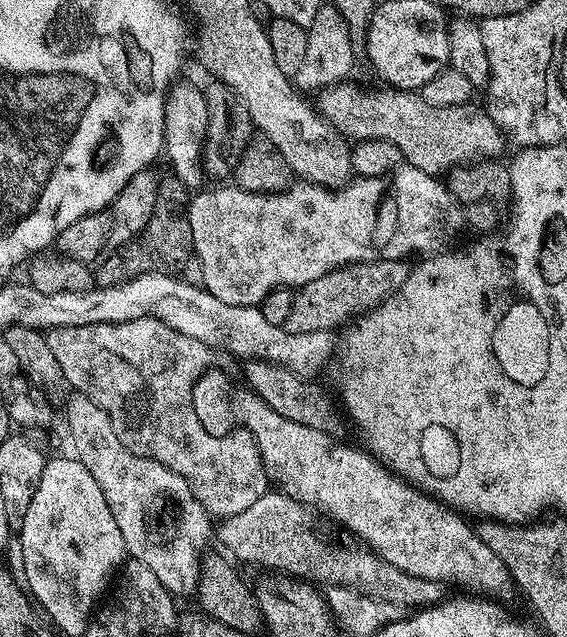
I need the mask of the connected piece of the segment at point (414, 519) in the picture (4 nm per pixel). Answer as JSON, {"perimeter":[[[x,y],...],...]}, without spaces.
{"perimeter":[[[216,369],[207,370],[203,373],[202,378],[196,383],[193,395],[194,410],[196,417],[200,419],[200,423],[209,433],[218,433],[218,413],[222,413],[222,417],[226,421],[234,421],[230,423],[241,423],[245,428],[249,429],[250,434],[256,439],[258,450],[262,456],[264,463],[264,471],[266,472],[266,480],[271,486],[277,487],[281,492],[287,493],[294,501],[301,501],[303,506],[318,504],[326,513],[331,513],[338,521],[343,521],[352,532],[358,533],[358,537],[363,546],[369,547],[373,552],[377,553],[388,563],[392,563],[392,567],[400,567],[400,571],[408,571],[408,575],[416,575],[420,579],[432,579],[433,581],[442,582],[443,586],[450,587],[455,585],[458,589],[463,589],[466,595],[484,595],[480,593],[502,593],[506,588],[511,588],[512,580],[508,567],[504,563],[504,559],[500,559],[500,555],[496,555],[496,551],[492,551],[492,547],[488,547],[488,543],[484,543],[479,539],[475,526],[463,514],[445,506],[441,501],[425,494],[420,489],[414,488],[409,481],[401,478],[396,473],[391,473],[381,461],[375,459],[369,452],[363,451],[361,448],[349,449],[346,445],[334,445],[334,437],[328,433],[322,433],[318,429],[312,427],[304,427],[300,423],[296,423],[292,419],[284,419],[284,415],[276,415],[276,411],[272,411],[272,407],[268,407],[268,403],[264,403],[249,388],[237,389],[224,374],[216,371]]]}

